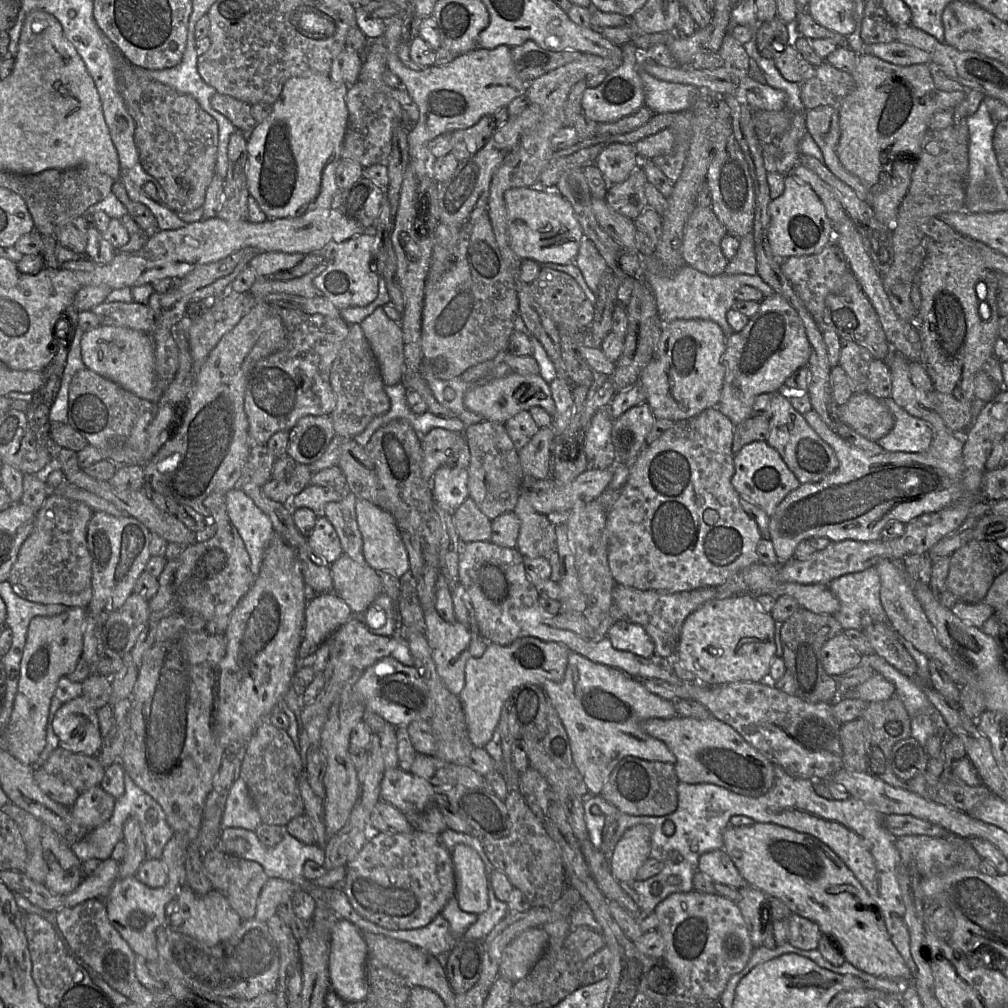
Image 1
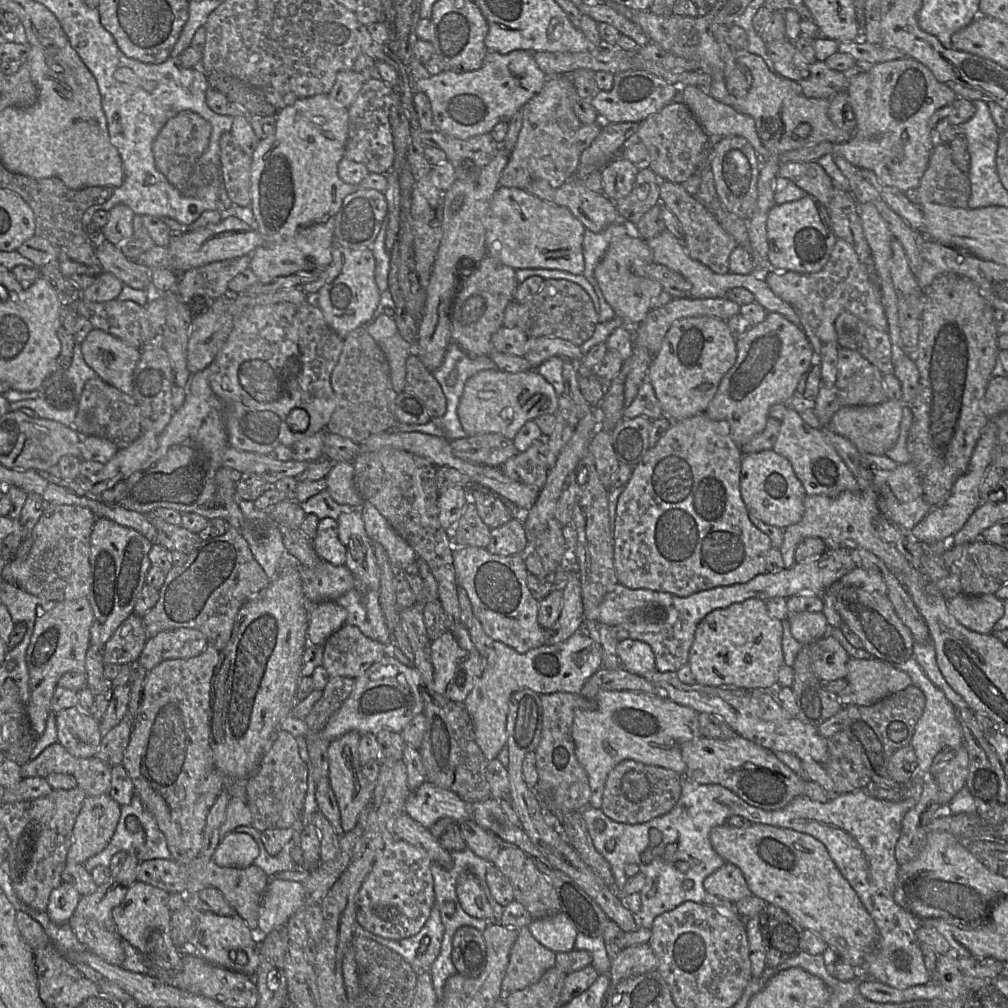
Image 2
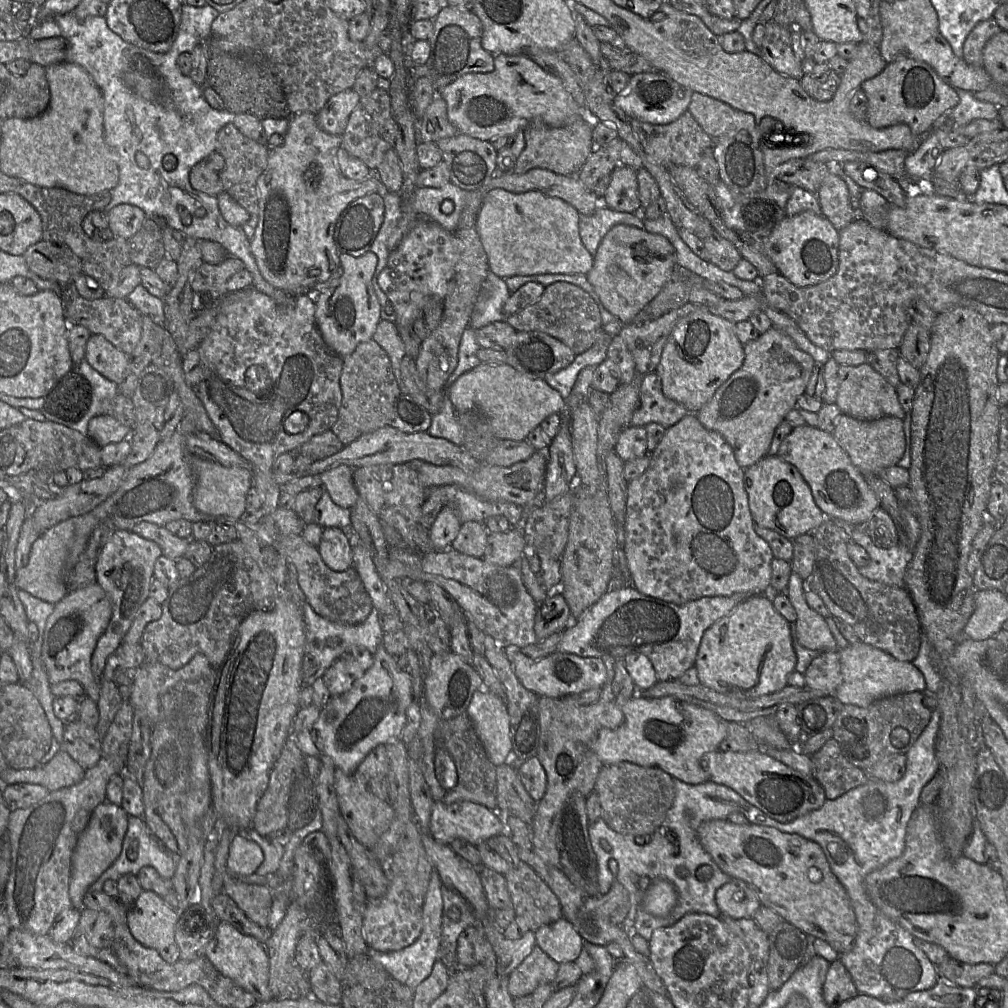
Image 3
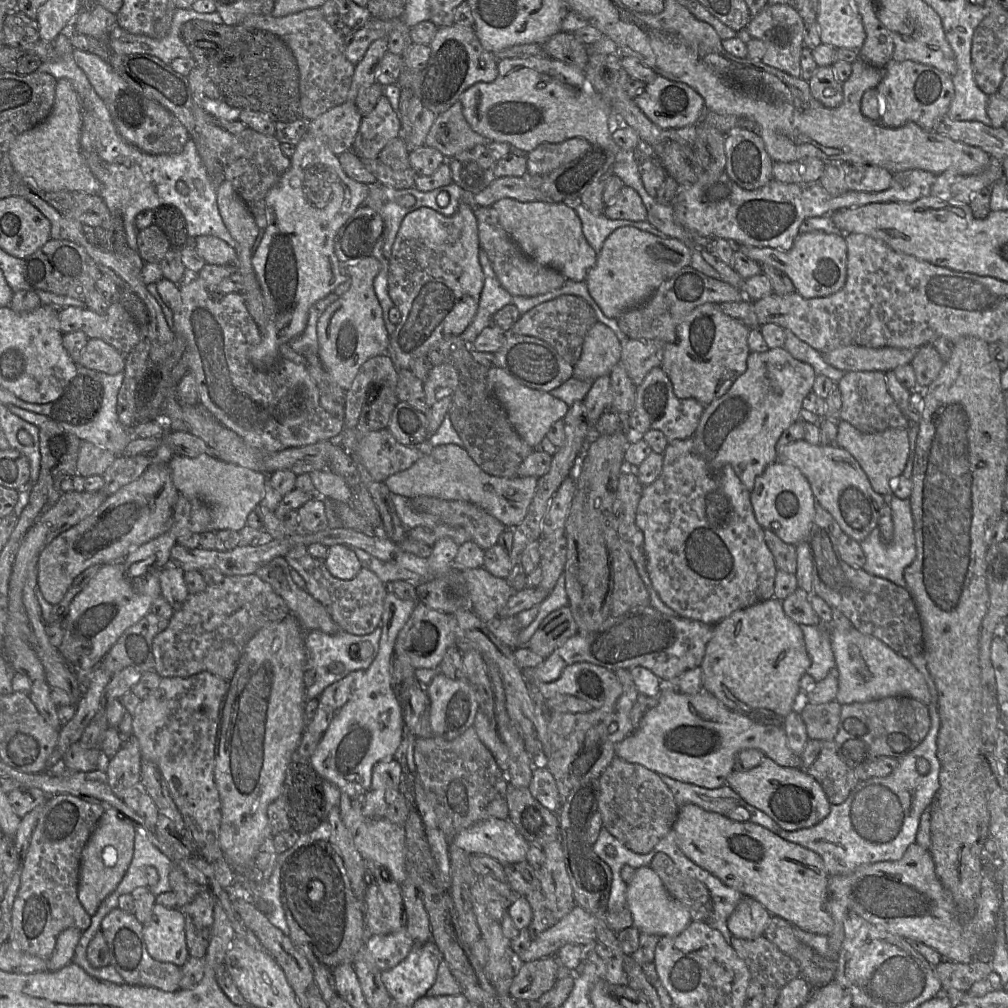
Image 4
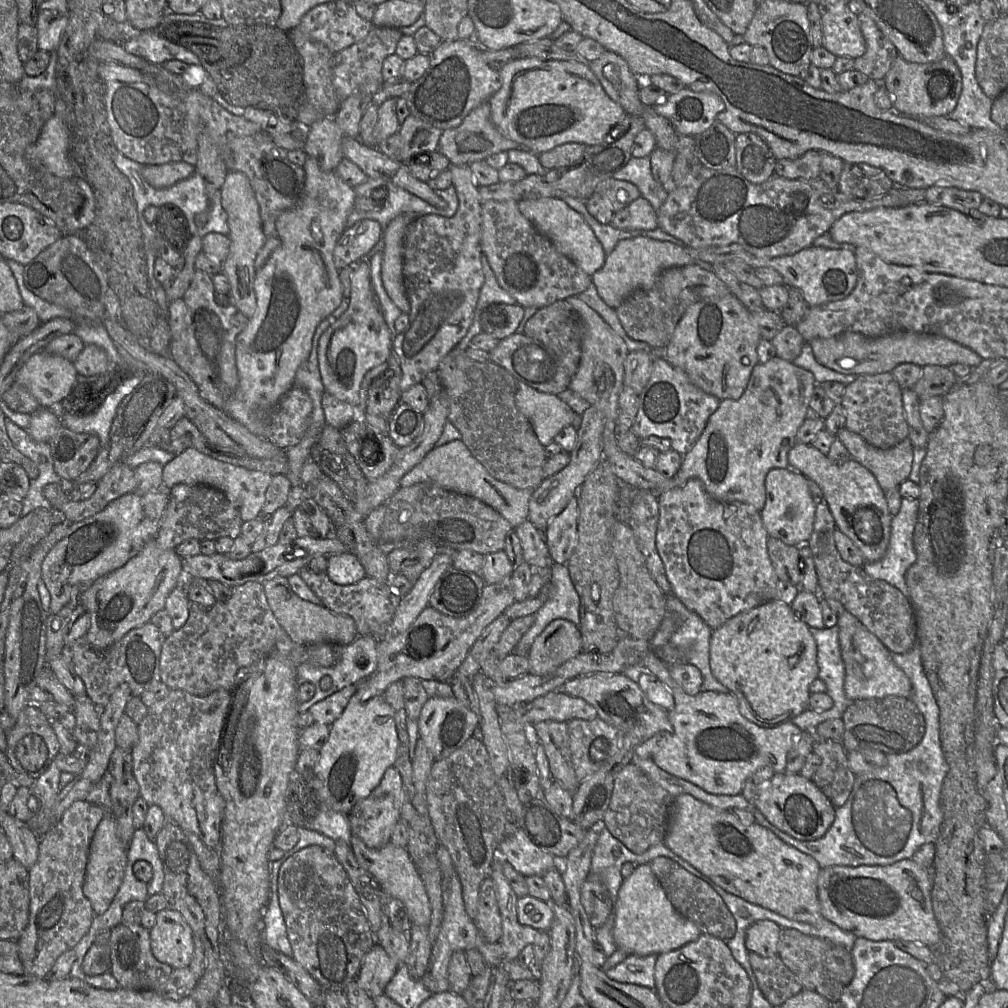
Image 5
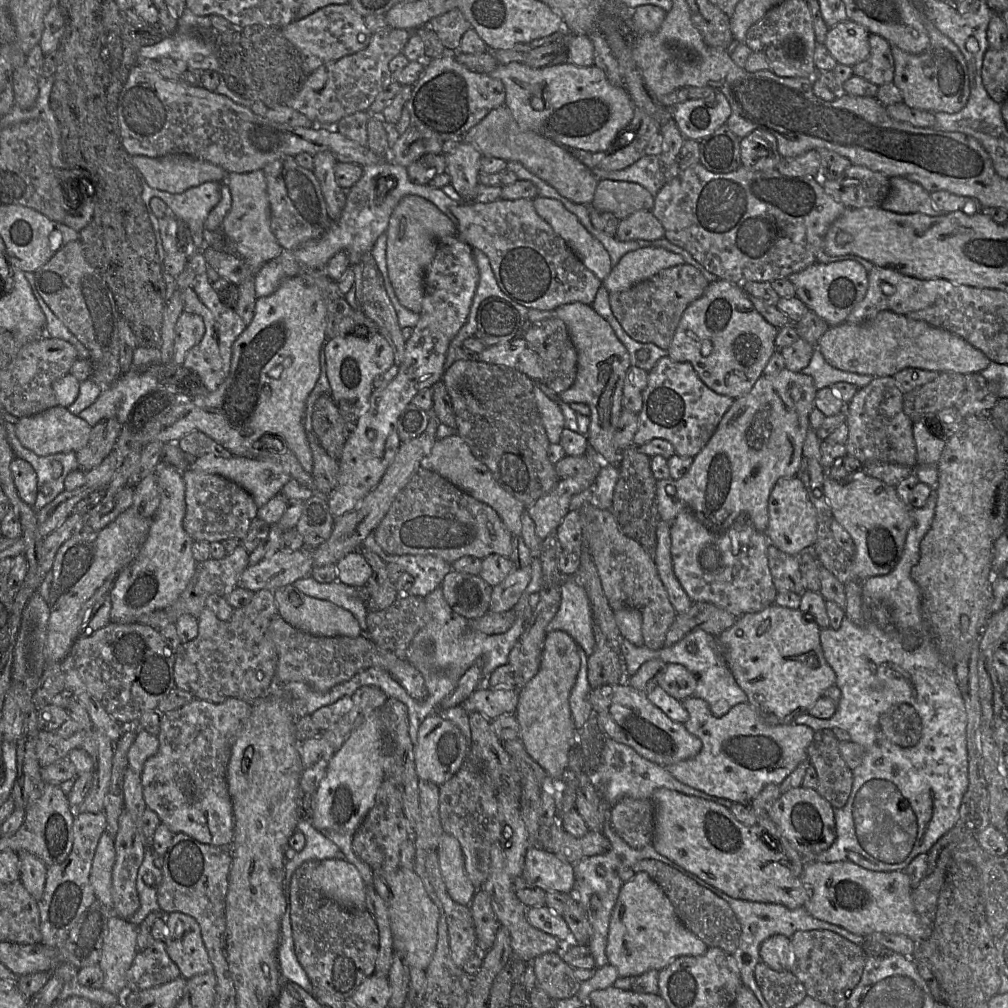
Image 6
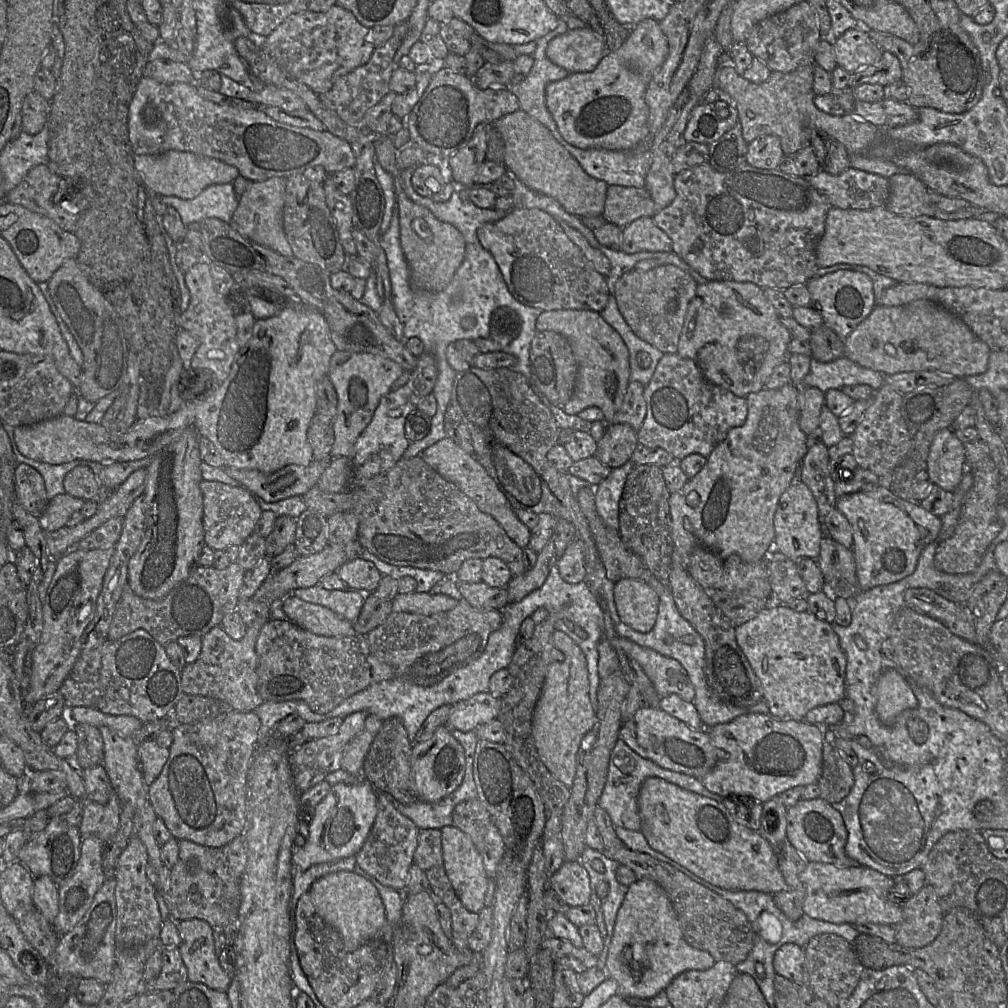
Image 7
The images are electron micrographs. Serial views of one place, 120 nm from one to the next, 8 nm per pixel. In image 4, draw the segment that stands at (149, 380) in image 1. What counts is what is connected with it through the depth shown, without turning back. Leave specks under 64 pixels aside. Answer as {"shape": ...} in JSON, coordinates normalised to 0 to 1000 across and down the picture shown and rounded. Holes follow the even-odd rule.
{"shape":[[[87,336],[77,363],[115,372],[123,368],[124,352],[101,336]]]}

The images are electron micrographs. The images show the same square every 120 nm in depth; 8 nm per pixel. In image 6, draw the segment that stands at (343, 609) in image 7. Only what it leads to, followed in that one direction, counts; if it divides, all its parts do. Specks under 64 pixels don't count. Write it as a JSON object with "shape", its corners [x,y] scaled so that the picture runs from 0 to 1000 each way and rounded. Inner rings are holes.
{"shape":[[[308,570],[294,575],[291,581],[305,591],[328,597],[348,607],[356,618],[358,629],[365,632],[363,620],[365,604],[354,583],[342,580],[336,575],[317,578]]]}

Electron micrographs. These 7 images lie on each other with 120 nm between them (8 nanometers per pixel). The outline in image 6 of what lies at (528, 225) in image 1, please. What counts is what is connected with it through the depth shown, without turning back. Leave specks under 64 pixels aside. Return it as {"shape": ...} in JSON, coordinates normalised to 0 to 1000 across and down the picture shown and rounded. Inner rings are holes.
{"shape":[[[538,194],[528,199],[534,213],[563,241],[581,266],[598,279],[606,271],[607,263],[597,241],[556,199]]]}

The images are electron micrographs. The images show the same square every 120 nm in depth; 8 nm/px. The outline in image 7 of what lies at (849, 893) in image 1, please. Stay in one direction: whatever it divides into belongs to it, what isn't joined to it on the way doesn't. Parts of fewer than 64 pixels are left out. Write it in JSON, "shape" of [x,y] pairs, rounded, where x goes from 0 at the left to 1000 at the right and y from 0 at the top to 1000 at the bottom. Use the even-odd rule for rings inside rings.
{"shape":[[[646,771],[635,781],[633,802],[636,824],[644,838],[706,878],[761,887],[781,882],[764,836],[753,825],[732,817],[711,794]]]}

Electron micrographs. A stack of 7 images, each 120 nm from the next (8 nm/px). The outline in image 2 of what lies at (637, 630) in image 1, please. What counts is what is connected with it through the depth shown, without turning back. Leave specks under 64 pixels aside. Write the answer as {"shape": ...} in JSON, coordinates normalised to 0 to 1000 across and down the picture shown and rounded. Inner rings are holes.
{"shape":[[[627,634],[613,636],[612,647],[617,662],[628,669],[639,671],[640,668],[651,664],[648,645],[638,636]]]}

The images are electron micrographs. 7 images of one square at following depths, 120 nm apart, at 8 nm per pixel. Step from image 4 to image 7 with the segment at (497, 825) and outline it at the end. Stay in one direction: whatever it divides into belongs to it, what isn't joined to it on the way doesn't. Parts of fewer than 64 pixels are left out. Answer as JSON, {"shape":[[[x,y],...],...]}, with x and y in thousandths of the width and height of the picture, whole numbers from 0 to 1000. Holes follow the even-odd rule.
{"shape":[[[561,854],[545,871],[544,879],[564,899],[585,897],[585,870],[574,854]]]}

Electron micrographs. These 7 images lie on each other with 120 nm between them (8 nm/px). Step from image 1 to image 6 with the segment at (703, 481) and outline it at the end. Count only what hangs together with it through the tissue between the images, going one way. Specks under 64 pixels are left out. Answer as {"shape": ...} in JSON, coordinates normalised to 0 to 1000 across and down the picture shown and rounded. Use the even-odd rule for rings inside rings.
{"shape":[[[679,506],[665,520],[665,533],[669,569],[688,598],[706,598],[730,612],[755,606],[769,598],[772,586],[763,563],[764,537],[760,528],[749,525],[742,511],[734,510],[721,526],[708,528],[700,524],[686,507]]]}

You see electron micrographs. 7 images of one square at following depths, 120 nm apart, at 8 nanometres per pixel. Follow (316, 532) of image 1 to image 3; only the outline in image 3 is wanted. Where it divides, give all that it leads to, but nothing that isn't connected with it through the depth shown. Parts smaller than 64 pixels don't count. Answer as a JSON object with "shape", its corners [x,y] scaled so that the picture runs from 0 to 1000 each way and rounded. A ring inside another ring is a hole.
{"shape":[[[323,523],[315,542],[322,560],[334,567],[350,563],[350,538],[345,528],[336,523]]]}

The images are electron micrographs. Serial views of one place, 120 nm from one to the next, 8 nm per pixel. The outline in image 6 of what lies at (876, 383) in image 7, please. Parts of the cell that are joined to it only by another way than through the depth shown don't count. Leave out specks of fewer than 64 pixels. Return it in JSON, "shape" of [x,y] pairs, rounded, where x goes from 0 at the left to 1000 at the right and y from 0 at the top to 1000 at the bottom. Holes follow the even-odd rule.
{"shape":[[[809,345],[805,358],[795,370],[807,375],[811,387],[824,384],[831,379],[840,379],[855,385],[862,381],[868,374],[832,367],[821,361],[814,349]]]}

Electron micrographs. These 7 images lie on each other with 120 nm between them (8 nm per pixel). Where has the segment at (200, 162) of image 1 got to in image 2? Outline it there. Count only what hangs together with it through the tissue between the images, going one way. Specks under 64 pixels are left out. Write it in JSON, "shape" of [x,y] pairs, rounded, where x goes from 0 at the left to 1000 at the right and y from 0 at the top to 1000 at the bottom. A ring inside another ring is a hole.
{"shape":[[[181,109],[165,120],[152,141],[151,148],[156,169],[181,191],[188,187],[188,176],[195,159],[206,145],[209,129],[209,123],[197,113]]]}

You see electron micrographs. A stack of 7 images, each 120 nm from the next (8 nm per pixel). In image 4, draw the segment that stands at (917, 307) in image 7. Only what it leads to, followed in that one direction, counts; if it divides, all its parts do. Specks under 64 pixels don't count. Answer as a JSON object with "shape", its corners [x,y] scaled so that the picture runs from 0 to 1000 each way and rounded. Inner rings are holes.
{"shape":[[[841,342],[815,350],[815,355],[822,362],[838,369],[880,369],[891,363],[904,361],[908,350],[909,346]]]}

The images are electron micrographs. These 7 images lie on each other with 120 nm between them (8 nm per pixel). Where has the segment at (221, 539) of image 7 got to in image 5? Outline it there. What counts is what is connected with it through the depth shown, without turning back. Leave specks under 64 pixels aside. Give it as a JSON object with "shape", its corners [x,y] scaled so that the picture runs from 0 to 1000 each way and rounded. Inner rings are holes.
{"shape":[[[179,479],[168,485],[168,499],[154,537],[162,545],[174,545],[188,534],[200,537],[226,532],[234,535],[239,531],[241,519],[236,504],[219,486],[203,480]]]}

